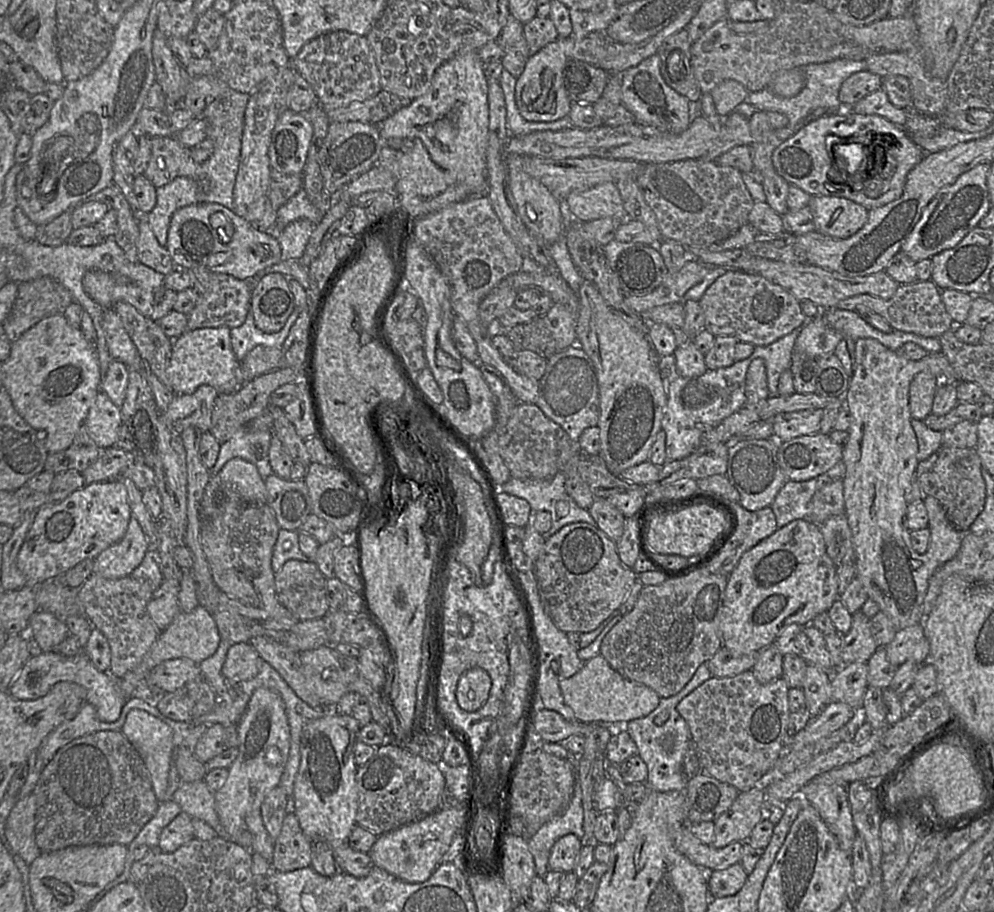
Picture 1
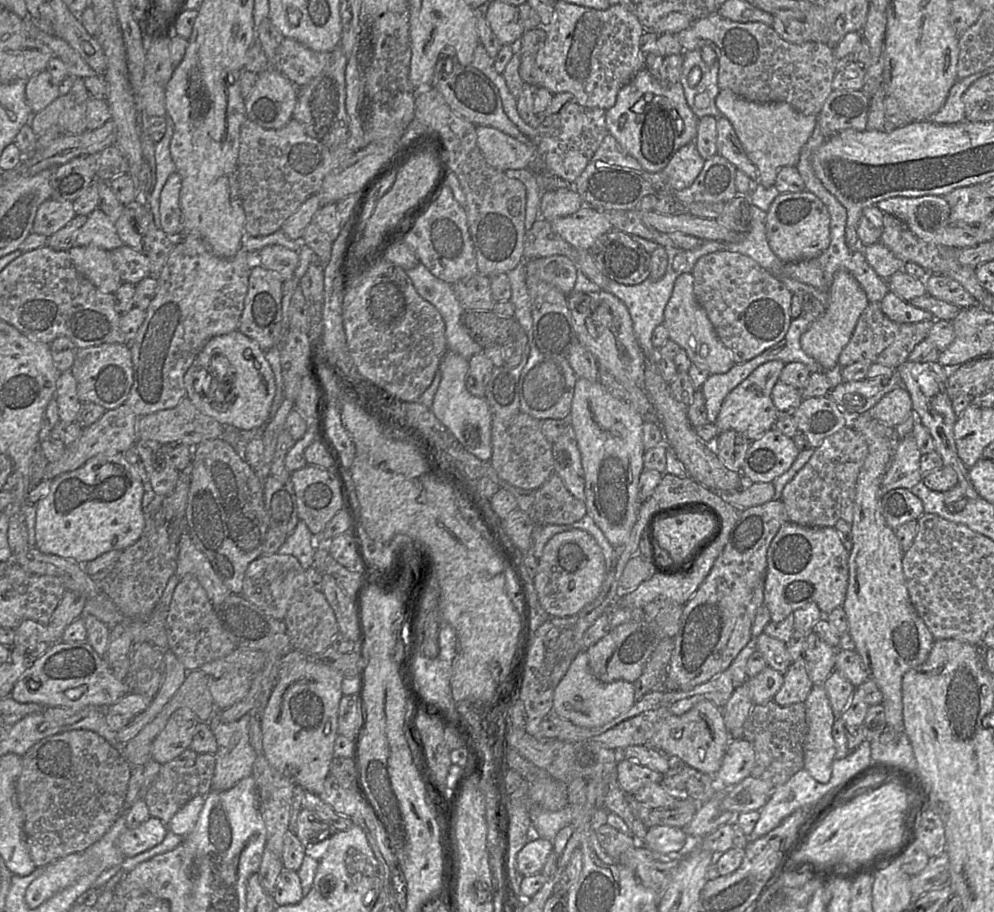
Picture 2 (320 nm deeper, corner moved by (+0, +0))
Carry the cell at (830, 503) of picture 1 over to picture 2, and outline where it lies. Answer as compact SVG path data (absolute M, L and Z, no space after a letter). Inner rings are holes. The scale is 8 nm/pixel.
M850 425L826 437L782 490L781 500L789 520L805 527L834 527L841 519L851 525L856 482L867 454L864 437Z

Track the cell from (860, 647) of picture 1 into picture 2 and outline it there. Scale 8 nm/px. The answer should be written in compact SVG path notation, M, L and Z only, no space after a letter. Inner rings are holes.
M812 631L807 634L806 638L807 644L804 658L808 677L813 685L823 684L828 676L835 670L837 648L827 644Z

